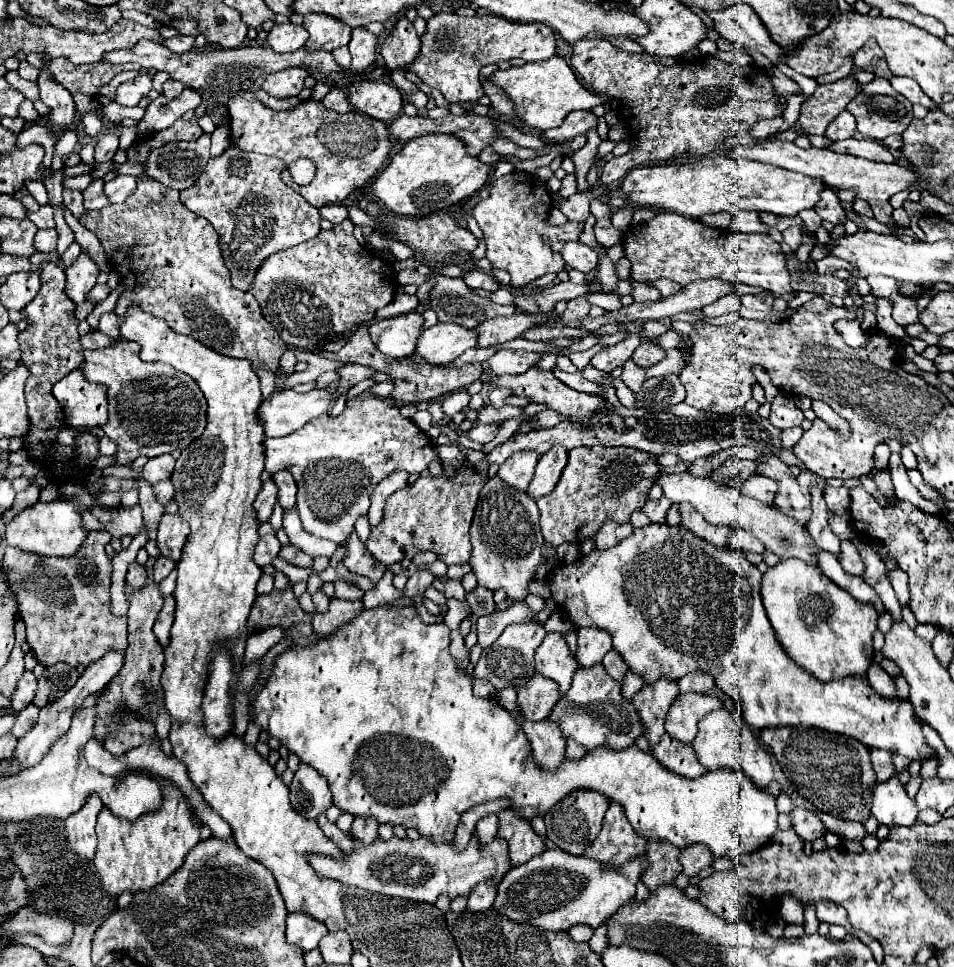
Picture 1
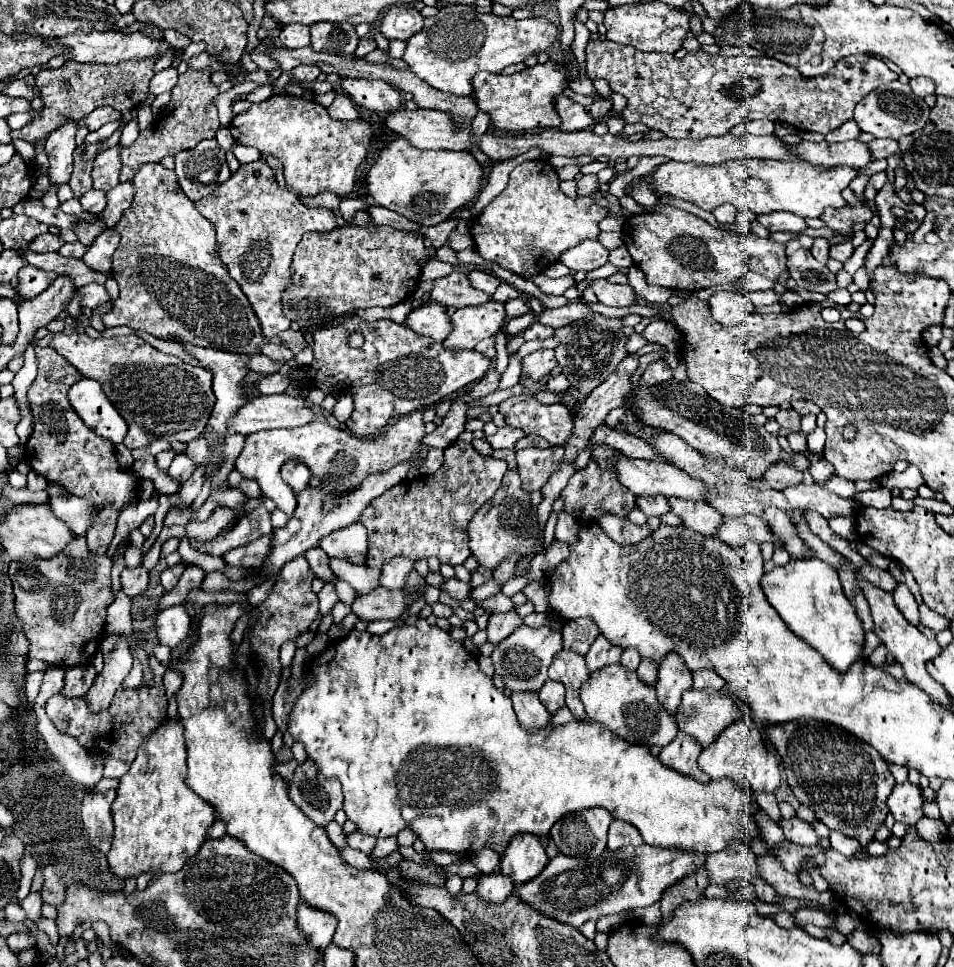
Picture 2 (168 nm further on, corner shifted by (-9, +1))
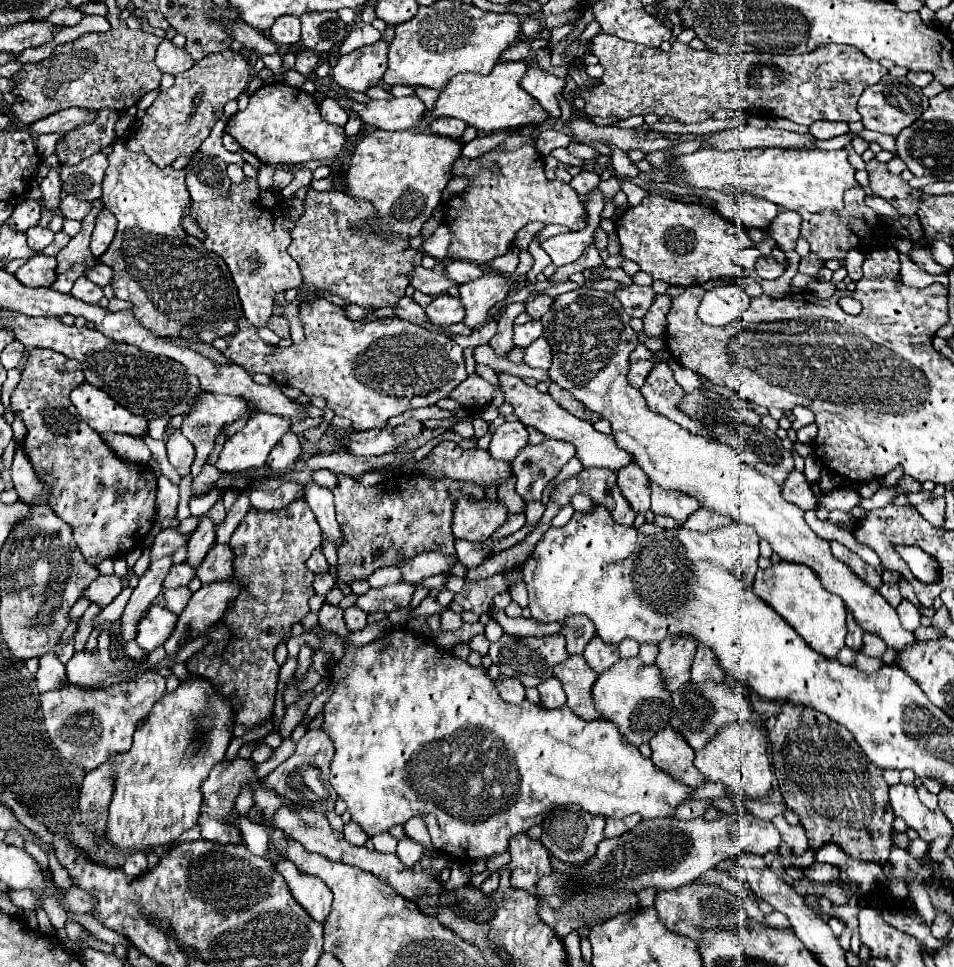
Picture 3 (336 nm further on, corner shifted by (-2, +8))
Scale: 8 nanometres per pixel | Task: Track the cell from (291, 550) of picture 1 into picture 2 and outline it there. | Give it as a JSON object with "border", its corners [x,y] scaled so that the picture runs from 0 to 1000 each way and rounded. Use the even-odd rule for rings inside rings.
{"border":[[[330,566],[330,568],[322,570],[320,576],[322,576],[328,593],[330,593],[334,599],[339,599],[339,601],[349,601],[349,590],[345,588],[345,576],[343,576],[343,572],[341,572],[336,566]]]}

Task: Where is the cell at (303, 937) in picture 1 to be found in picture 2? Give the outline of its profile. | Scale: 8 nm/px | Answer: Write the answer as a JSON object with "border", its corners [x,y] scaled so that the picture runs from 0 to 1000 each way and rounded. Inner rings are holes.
{"border":[[[313,934],[311,938],[311,959],[322,969],[322,975],[334,983],[339,983],[353,961],[353,950],[341,942],[322,938],[322,934]]]}

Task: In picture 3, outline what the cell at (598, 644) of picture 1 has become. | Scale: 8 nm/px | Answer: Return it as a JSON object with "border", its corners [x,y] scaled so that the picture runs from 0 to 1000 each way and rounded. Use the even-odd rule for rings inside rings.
{"border":[[[623,658],[614,672],[612,672],[612,680],[616,685],[616,689],[623,693],[623,695],[633,695],[635,691],[639,691],[642,687],[646,687],[650,683],[650,676],[648,676],[648,668],[644,666],[633,666],[627,658]]]}

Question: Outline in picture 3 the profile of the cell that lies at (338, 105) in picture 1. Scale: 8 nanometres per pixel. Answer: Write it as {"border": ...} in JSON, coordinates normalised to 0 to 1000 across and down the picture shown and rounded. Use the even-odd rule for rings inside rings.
{"border":[[[342,101],[340,105],[335,105],[335,116],[338,116],[338,122],[346,128],[361,130],[365,126],[365,116],[361,112],[356,112],[356,108],[348,101]]]}

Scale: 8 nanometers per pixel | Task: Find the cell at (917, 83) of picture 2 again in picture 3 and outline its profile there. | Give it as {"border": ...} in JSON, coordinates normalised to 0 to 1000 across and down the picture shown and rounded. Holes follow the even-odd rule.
{"border":[[[960,72],[960,74],[952,74],[952,83],[958,87],[958,89],[962,89],[962,91],[969,91],[969,89],[973,89],[977,83],[979,83],[979,79],[975,77],[975,74],[969,74],[969,72]]]}

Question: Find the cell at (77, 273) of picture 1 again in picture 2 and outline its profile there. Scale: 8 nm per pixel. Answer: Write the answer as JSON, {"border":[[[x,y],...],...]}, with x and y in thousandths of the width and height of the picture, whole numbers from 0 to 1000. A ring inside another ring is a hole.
{"border":[[[110,237],[110,239],[106,239],[106,243],[100,245],[95,255],[87,264],[87,270],[97,280],[116,278],[116,266],[118,266],[118,260],[123,257],[123,253],[125,253],[125,241],[121,237]]]}

